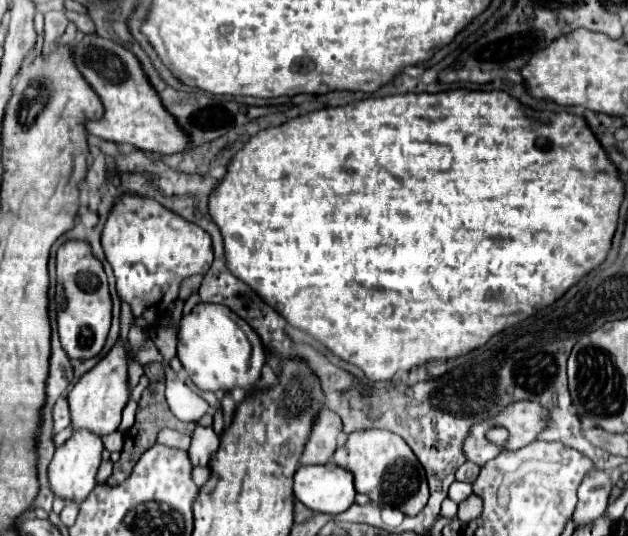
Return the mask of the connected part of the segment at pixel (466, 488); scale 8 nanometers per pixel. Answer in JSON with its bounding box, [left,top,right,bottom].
[448,481,472,503]

